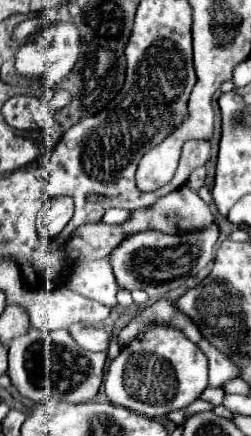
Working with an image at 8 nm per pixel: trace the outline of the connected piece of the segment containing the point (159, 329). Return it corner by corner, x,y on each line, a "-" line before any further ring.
154,323
150,329
144,331
144,335
136,337
126,347
122,347
118,357
112,359
108,373
106,373
106,381
104,381
104,391
114,405
122,405
122,407
142,413
146,417
162,417
174,409
188,407
192,401
196,401
200,397
200,393
206,387
208,387
206,355
198,349
196,343
188,341
180,329
174,329
164,323

